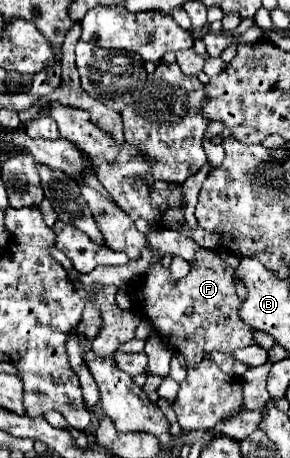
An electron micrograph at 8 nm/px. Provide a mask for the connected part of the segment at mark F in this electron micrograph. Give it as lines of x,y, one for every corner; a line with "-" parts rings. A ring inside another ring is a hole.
202,250
196,254
196,260
192,262
190,274
186,278
182,278
178,284
170,284
166,270
160,264
150,266
146,272
146,282
142,284
136,306
140,306
142,312
152,318
154,328
162,336
166,336
168,342
176,350
180,350
184,354
184,358
188,360
188,366
198,364
204,358
204,354
208,354
208,352
214,352
214,350
232,352
236,348
252,344
252,328
248,324
244,324
240,320
240,314
238,314
240,312
240,298
236,296
236,290
234,290
232,268
220,256
212,254
210,250

